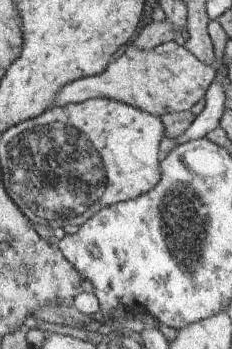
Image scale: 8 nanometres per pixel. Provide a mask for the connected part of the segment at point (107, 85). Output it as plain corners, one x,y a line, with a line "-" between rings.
175,41
153,49
139,49
130,44
127,51
119,59
111,60
102,73
63,85
49,108
67,107
69,103
81,103
92,98
110,98
161,117
166,112
191,110
205,98
216,77
216,71
214,65
201,63
184,45

